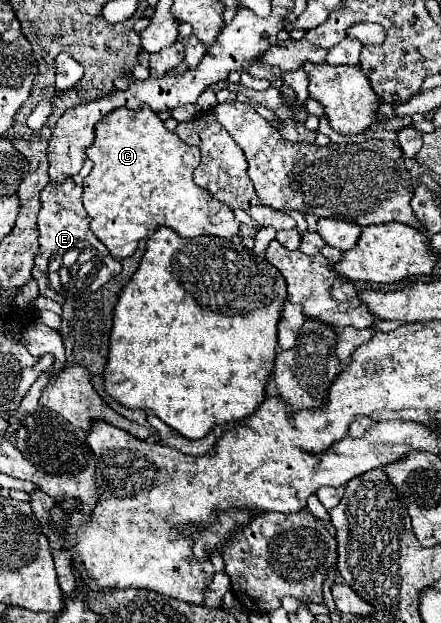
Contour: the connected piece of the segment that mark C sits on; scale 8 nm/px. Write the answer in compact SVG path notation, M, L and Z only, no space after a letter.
M116 109L110 115L104 115L96 123L96 137L90 147L86 147L86 157L94 163L92 173L84 179L84 207L92 217L90 229L92 233L108 247L112 257L124 259L130 257L138 243L146 239L156 227L170 227L178 235L192 239L198 235L216 235L224 239L232 239L238 233L240 223L236 221L232 209L228 205L214 199L206 189L198 187L192 181L192 173L200 163L200 149L184 143L176 133L168 131L160 117L150 109Z

